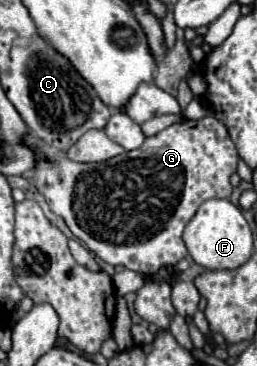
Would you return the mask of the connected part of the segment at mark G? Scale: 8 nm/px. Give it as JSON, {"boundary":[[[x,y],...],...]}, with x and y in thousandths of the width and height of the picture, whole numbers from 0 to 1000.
{"boundary":[[[825,311],[778,328],[708,328],[685,344],[654,344],[623,366],[568,377],[553,404],[482,415],[420,443],[381,448],[280,443],[241,421],[195,426],[163,410],[156,383],[125,361],[109,361],[86,388],[140,415],[125,486],[148,525],[179,541],[195,574],[241,590],[272,634],[412,721],[482,727],[490,738],[537,743],[560,760],[591,760],[630,727],[685,727],[708,705],[724,705],[732,683],[708,656],[716,617],[747,601],[794,546],[895,536],[895,475],[918,470],[926,448],[926,410],[887,372],[879,344]]]}

